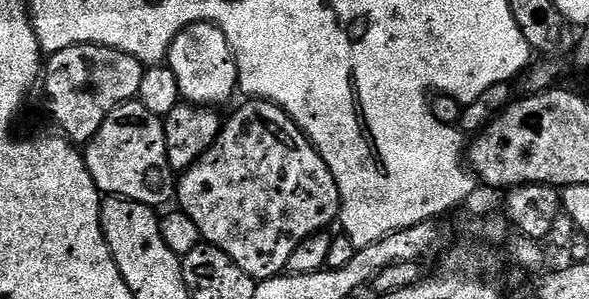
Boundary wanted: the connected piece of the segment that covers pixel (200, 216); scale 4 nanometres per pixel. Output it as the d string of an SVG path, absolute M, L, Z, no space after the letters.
M261 100L243 101L243 106L235 112L231 118L227 117L222 123L222 131L216 140L216 144L212 144L212 148L208 150L192 166L192 168L183 171L176 182L176 202L179 202L181 213L186 214L192 220L192 224L196 224L196 228L200 228L202 233L202 242L215 246L217 250L223 250L233 262L237 264L248 277L255 280L263 278L277 278L279 274L285 271L288 260L294 252L306 240L313 237L314 234L325 231L326 226L330 226L339 221L342 212L342 197L336 188L336 180L332 176L332 172L328 168L328 164L324 164L324 160L320 156L320 152L316 152L316 148L308 140L308 136L301 128L285 114L280 107L274 102L263 102Z

